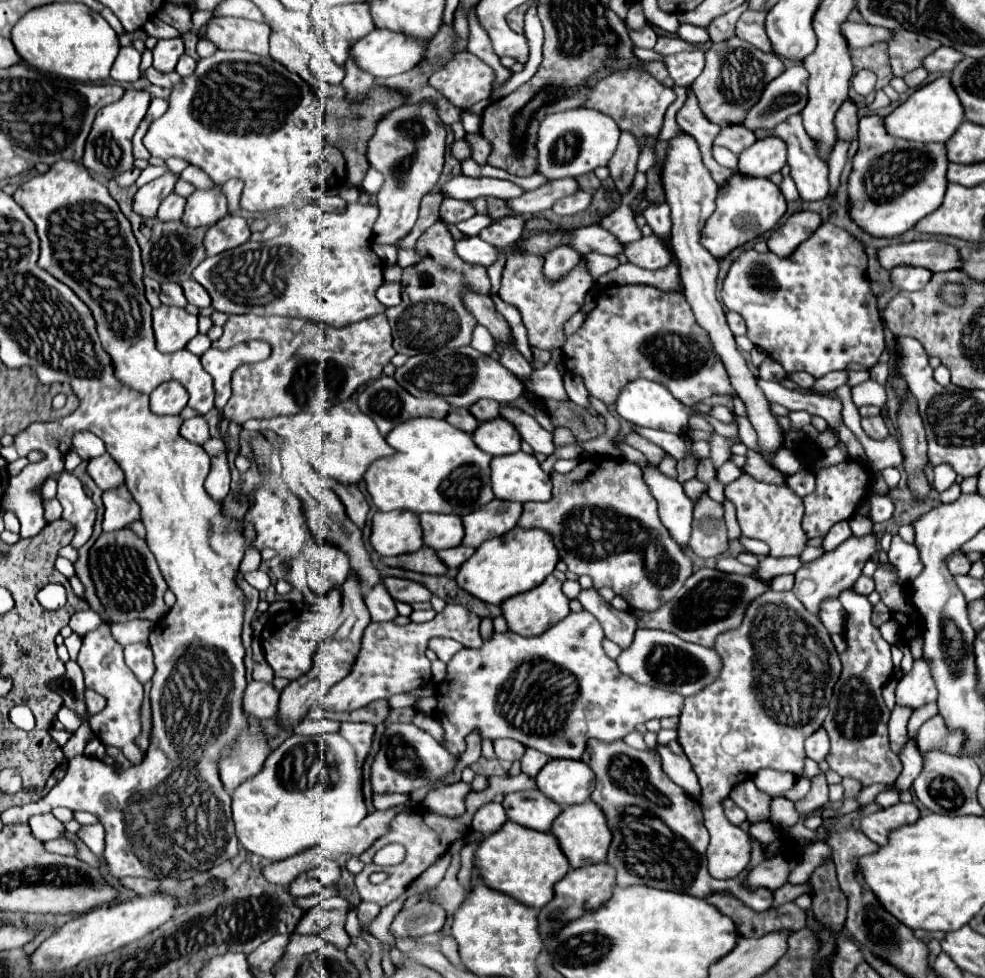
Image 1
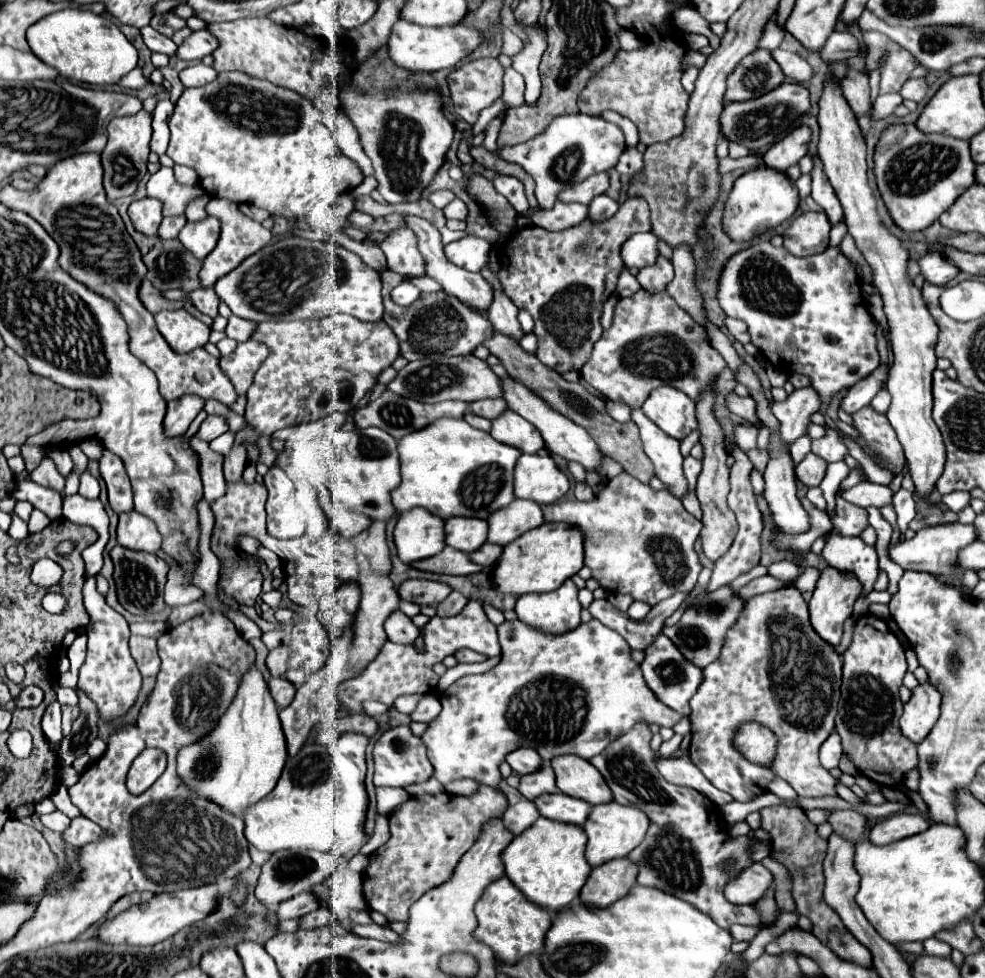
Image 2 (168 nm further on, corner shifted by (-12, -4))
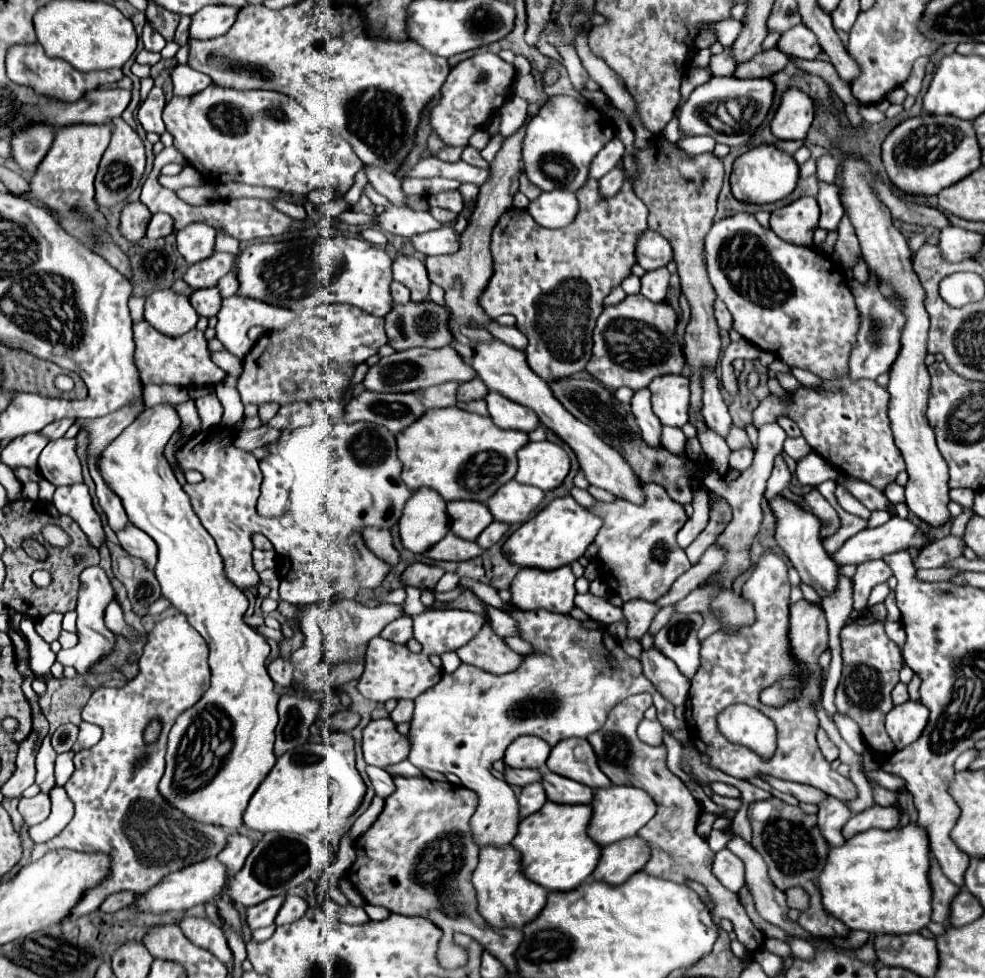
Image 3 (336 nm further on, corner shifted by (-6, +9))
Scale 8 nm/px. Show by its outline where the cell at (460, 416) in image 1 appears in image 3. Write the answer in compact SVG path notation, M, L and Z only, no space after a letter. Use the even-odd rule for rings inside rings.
M476 400L476 402L458 402L456 406L462 408L462 410L468 410L468 412L476 412L476 414L480 414L480 416L488 416L486 400Z

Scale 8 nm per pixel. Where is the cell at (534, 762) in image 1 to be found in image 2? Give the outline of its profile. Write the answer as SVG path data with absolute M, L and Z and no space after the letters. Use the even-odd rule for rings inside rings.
M544 763L542 769L538 769L536 773L522 775L522 777L520 777L520 787L518 787L518 791L520 791L526 799L530 799L530 801L534 801L536 797L540 797L540 795L544 795L544 793L558 791L558 787L556 787L556 783L554 783L554 771L552 771L552 767L550 767L548 763Z

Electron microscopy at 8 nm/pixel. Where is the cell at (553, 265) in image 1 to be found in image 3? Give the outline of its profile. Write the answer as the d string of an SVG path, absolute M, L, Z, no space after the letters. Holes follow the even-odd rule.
M618 168L610 170L604 178L598 180L598 184L600 184L600 196L604 196L604 198L616 196L624 184L624 170L618 170Z

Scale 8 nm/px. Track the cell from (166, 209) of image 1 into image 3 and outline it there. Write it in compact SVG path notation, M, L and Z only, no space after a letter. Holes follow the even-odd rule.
M160 212L160 214L152 216L146 236L148 238L162 238L162 236L168 236L170 232L174 232L174 220L170 218L170 214Z

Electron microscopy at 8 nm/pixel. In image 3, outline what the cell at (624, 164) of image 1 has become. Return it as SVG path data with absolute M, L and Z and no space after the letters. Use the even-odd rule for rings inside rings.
M628 180L624 182L624 188L618 192L618 196L604 202L598 200L594 208L596 214L606 214L600 218L610 218L610 222L588 222L588 184L584 184L582 190L576 192L576 198L580 200L580 210L574 222L564 228L544 228L538 222L534 222L534 218L526 210L518 208L510 208L498 218L490 242L494 274L480 298L482 308L492 320L500 314L516 316L516 328L528 336L528 364L544 382L584 370L592 354L592 330L596 326L596 318L602 312L602 300L610 294L614 286L620 286L620 282L630 274L630 268L634 264L634 240L638 238L638 232L644 232L648 228L648 208L634 194L632 184Z

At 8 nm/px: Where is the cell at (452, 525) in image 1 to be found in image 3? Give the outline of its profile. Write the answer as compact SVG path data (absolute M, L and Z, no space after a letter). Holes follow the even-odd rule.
M474 500L448 502L450 530L462 540L476 540L478 534L494 520L488 506Z

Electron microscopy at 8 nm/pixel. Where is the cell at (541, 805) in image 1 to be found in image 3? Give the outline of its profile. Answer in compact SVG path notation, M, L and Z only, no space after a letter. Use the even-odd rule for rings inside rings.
M546 768L542 776L542 788L548 800L556 804L590 804L592 794L594 794L592 788L586 788L584 784L574 782L570 778L558 776Z

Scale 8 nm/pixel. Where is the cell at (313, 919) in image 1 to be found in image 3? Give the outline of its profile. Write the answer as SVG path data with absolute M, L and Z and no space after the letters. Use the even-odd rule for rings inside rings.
M286 896L286 902L282 904L280 912L278 912L278 918L276 918L276 924L282 926L282 924L292 924L296 920L300 920L308 910L308 902L300 896Z

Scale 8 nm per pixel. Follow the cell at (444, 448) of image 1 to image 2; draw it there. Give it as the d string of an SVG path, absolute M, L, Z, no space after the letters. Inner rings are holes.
M436 419L418 433L402 437L398 453L402 483L392 491L398 513L424 507L442 519L456 515L488 519L490 513L514 499L514 465L522 455L520 449L496 441L490 433L470 427L464 419Z

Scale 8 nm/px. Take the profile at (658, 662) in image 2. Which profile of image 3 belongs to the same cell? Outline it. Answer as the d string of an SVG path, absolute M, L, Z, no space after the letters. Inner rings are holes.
M656 646L650 650L644 650L640 656L644 676L654 684L654 688L674 706L684 706L690 680L678 670L678 666L668 660Z

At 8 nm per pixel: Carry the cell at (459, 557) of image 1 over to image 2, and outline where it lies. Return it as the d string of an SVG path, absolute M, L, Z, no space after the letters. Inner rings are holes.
M486 543L486 545L482 545L478 551L474 551L470 557L472 557L472 561L476 561L478 565L488 567L488 565L494 565L500 555L502 555L502 547L500 547L500 545Z

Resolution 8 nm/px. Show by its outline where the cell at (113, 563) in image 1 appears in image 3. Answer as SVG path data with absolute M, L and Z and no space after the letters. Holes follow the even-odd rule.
M108 542L110 556L112 556L112 570L114 576L126 586L128 600L132 602L132 610L138 616L146 614L146 608L160 598L160 584L146 562L140 558L130 556L118 544Z

